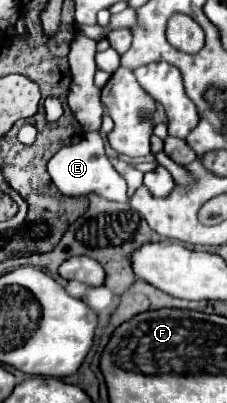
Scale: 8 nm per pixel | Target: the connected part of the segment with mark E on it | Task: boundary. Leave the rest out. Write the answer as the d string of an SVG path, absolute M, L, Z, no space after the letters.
M86 132L86 136L78 144L60 148L48 162L48 172L52 176L52 182L58 186L58 190L66 196L86 196L94 192L108 200L126 202L126 182L106 158L104 140L100 132Z

